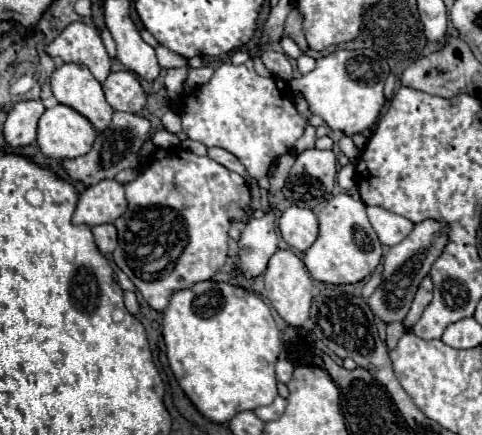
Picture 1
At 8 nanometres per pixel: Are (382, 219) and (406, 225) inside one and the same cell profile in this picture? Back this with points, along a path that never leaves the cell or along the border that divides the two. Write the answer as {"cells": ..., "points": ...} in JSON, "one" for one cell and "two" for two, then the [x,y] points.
{"cells":"one","points":[[403,224]]}

